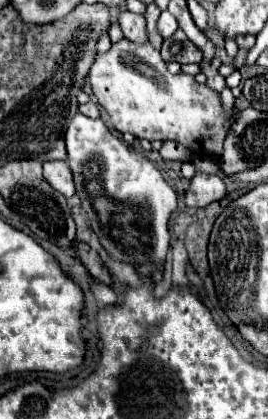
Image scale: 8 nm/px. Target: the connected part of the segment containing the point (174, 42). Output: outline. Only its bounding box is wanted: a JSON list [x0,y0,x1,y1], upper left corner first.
[162,29,196,63]

